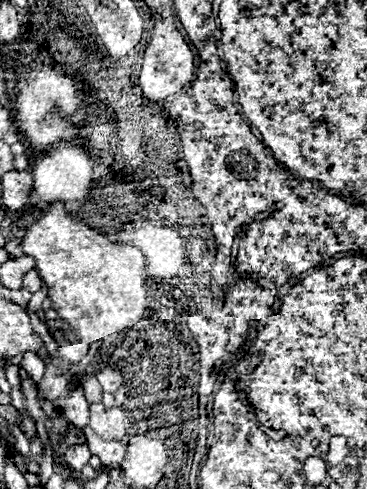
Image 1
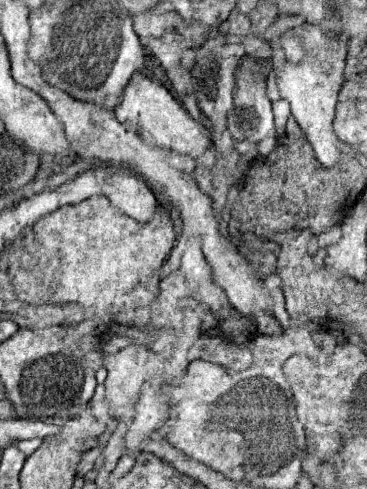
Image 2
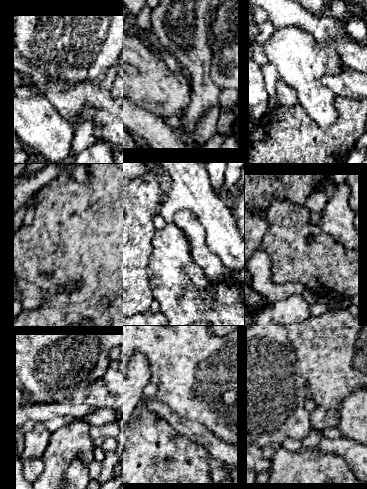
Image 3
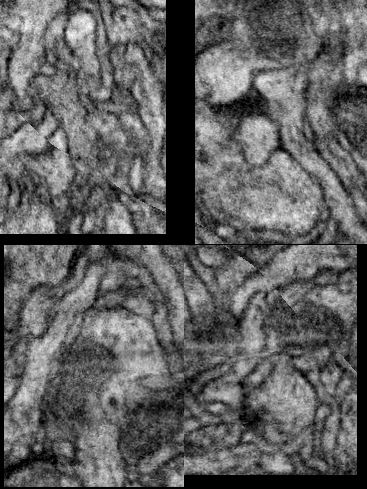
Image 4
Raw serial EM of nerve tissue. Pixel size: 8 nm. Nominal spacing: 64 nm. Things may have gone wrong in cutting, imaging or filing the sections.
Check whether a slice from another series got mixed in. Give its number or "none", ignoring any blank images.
1

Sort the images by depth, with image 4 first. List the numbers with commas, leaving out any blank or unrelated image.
4, 2, 3

